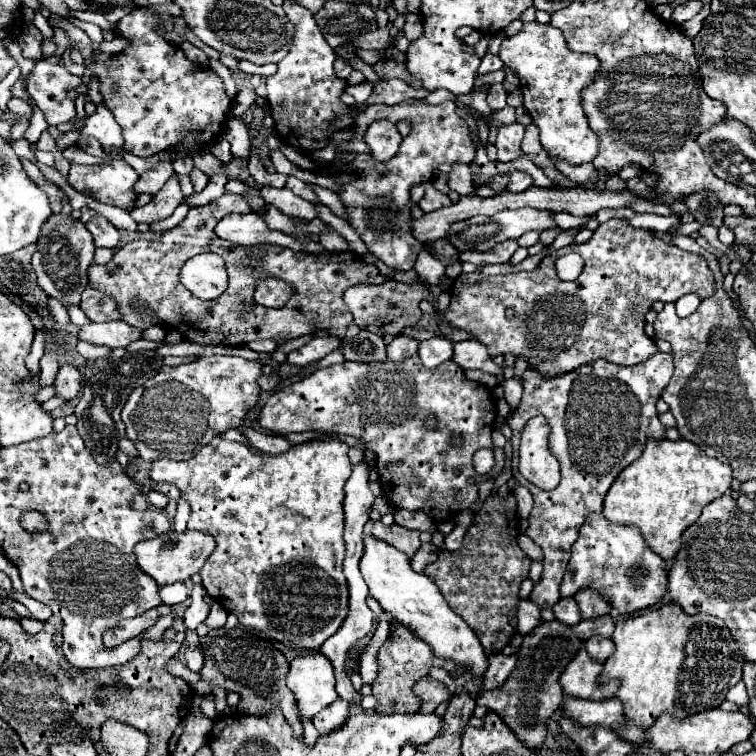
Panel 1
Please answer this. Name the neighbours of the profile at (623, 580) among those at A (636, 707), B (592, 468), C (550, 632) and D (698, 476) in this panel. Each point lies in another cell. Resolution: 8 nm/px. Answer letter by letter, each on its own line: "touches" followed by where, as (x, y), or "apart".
A: touches (638, 611)
B: touches (570, 550)
C: apart
D: touches (639, 531)

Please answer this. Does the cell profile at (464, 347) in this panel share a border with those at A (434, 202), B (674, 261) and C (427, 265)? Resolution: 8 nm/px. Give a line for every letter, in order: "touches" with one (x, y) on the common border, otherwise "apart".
A: apart
B: touches (485, 345)
C: apart

